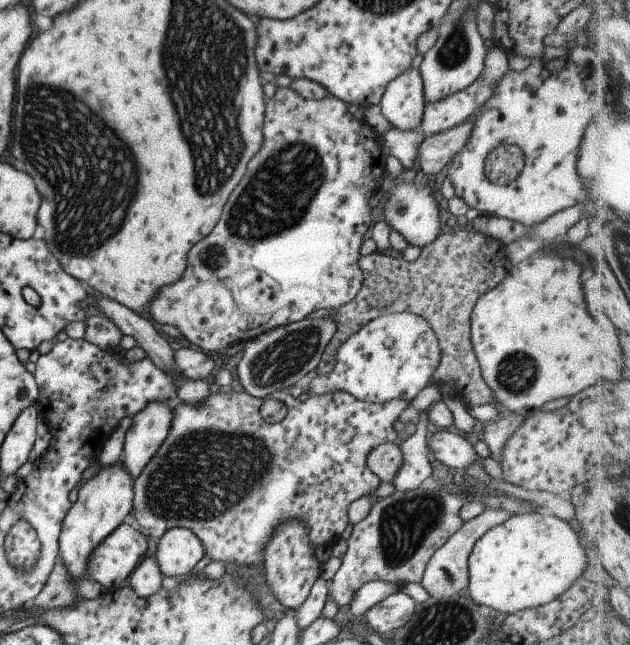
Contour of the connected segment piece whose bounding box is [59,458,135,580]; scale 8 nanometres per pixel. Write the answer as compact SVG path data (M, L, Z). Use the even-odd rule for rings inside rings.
M122 458L107 467L100 466L98 473L87 480L78 491L76 502L72 503L66 514L59 538L59 556L72 574L72 580L82 580L88 574L88 558L92 552L116 530L124 518L132 512L134 481L130 472L124 468Z

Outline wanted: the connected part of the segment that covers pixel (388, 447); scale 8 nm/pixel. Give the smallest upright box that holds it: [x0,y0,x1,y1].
[366,441,404,482]

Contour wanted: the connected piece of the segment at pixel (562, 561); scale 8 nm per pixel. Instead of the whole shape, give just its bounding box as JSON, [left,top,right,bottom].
[468,512,592,616]

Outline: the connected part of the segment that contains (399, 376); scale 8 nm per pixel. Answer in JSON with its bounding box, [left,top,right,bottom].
[304,312,441,404]

